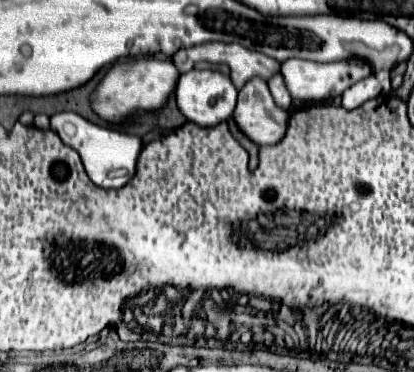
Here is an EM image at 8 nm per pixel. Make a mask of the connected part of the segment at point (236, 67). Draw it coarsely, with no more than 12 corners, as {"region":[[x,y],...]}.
{"region":[[203,43],[173,55],[179,73],[197,61],[229,65],[241,89],[255,77],[269,81],[279,61],[239,43]]}

